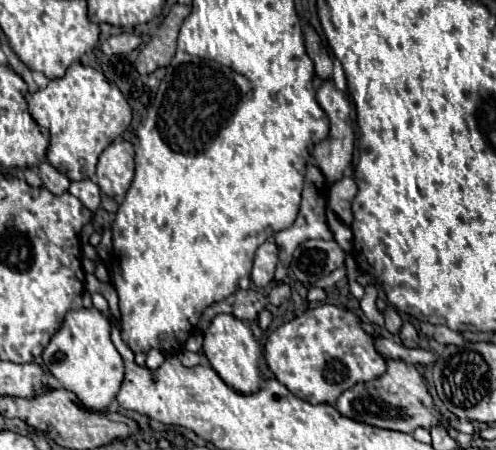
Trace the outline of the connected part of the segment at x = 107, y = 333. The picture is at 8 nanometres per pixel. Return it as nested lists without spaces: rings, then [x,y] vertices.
[[[97,308],[69,310],[43,350],[43,366],[67,390],[75,392],[81,406],[87,410],[105,410],[123,382],[123,358],[111,342],[111,324]]]

